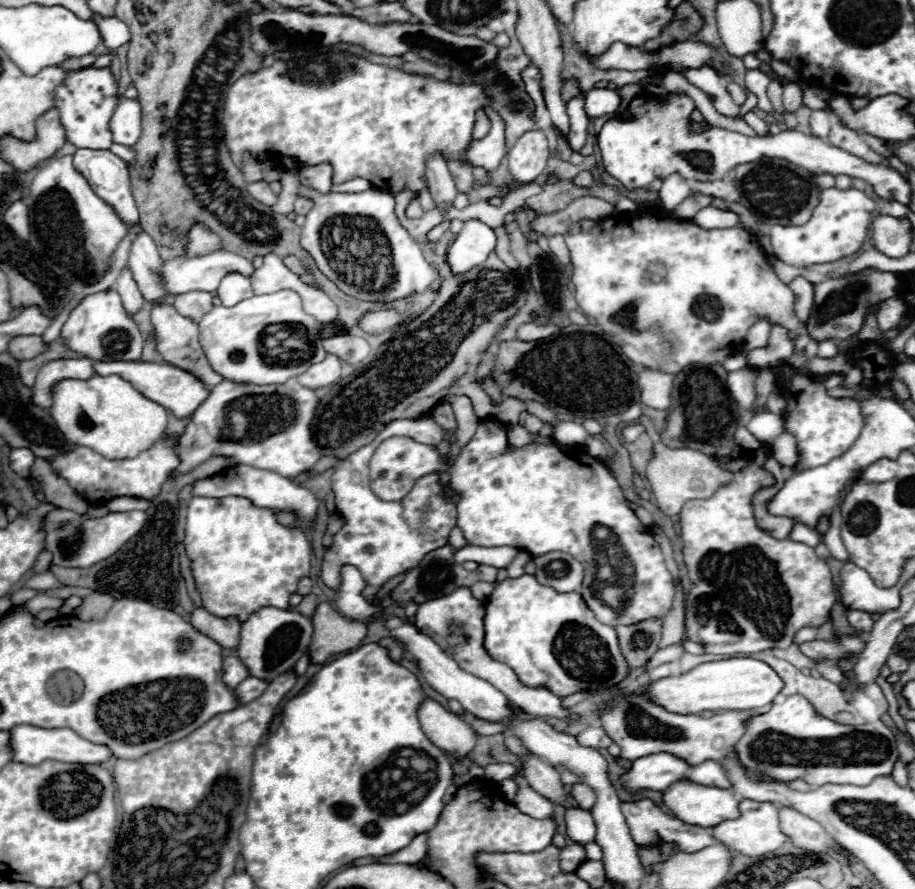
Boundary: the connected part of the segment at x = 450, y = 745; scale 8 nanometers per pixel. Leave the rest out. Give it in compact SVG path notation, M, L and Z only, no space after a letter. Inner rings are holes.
M426 698L418 710L418 718L424 734L432 740L432 744L452 758L462 760L472 752L476 744L476 732L472 726L460 716L448 712L438 702Z

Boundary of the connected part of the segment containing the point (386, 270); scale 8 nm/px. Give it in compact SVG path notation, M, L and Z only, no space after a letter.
M308 188L304 196L310 198L314 206L306 214L300 246L314 258L320 272L342 292L358 300L392 302L430 288L436 272L424 262L418 242L394 216L392 194L378 188L368 188L358 194L322 194Z

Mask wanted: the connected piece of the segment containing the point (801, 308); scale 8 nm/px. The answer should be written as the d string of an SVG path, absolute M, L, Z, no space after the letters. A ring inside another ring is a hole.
M794 278L790 284L788 284L796 296L796 314L798 318L804 322L808 320L808 312L812 308L812 284L806 280L806 278Z

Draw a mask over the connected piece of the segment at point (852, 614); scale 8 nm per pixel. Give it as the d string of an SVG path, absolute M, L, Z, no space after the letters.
M850 610L850 612L848 612L848 622L850 622L850 626L852 626L856 632L860 632L860 634L870 632L870 630L872 630L872 624L874 624L872 616L866 614L866 612L860 612L860 610Z

